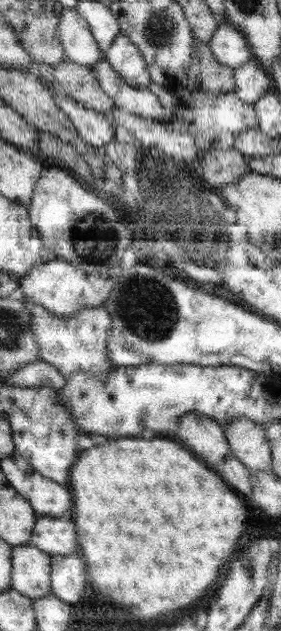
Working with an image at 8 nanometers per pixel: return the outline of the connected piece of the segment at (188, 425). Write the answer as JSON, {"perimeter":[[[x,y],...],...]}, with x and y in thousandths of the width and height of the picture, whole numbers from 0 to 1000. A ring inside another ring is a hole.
{"perimeter":[[[669,655],[633,667],[633,693],[687,719],[762,743],[819,719],[797,678],[719,655]]]}

